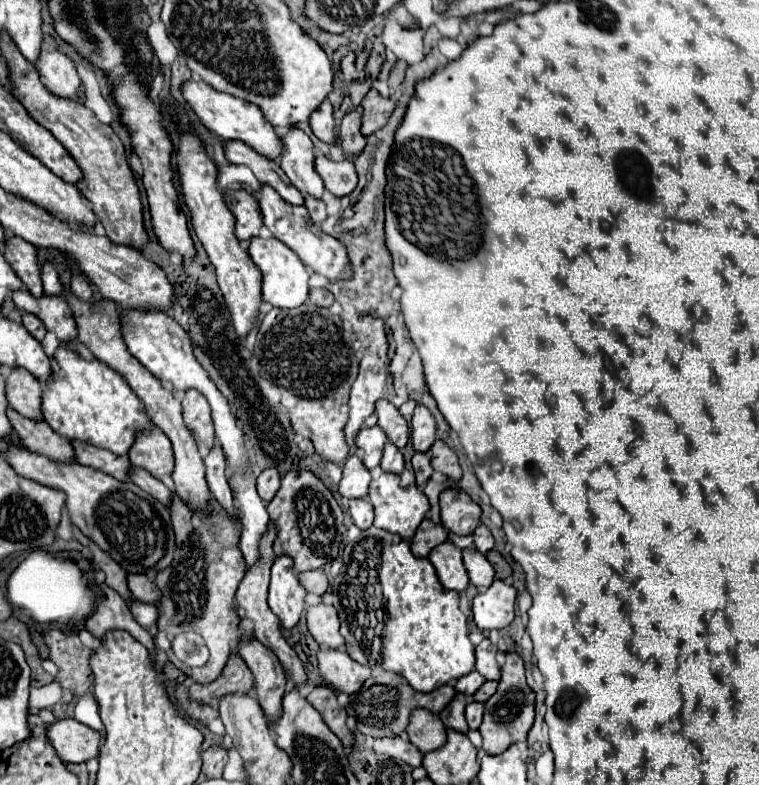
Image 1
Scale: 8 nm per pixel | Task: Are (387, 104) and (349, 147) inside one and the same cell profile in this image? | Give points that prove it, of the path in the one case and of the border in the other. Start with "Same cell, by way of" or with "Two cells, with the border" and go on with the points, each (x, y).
Two cells, with the border (360, 109), (362, 112), (362, 123), (360, 130), (366, 138)

